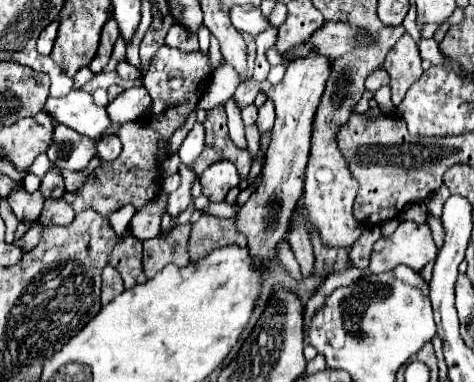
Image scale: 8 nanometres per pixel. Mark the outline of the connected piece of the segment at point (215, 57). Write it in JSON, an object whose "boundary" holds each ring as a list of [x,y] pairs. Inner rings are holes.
{"boundary":[[[213,35],[210,36],[209,54],[210,54],[210,65],[212,66],[212,68],[217,68],[223,61],[223,58],[220,52],[218,40]]]}

